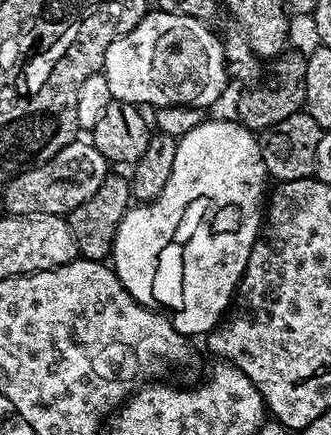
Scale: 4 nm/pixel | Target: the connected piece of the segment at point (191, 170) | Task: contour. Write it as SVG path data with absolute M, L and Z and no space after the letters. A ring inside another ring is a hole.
M207 118L178 140L168 185L160 189L155 199L131 206L114 238L112 266L124 289L150 311L165 312L175 329L187 337L209 336L223 322L264 223L268 176L262 163L259 136L230 119Z

